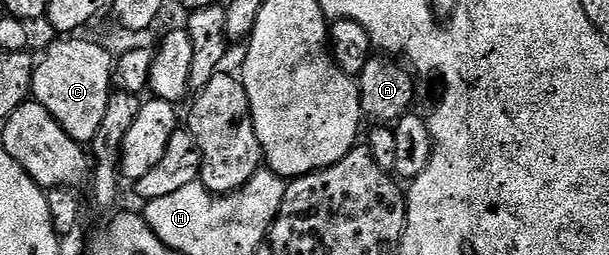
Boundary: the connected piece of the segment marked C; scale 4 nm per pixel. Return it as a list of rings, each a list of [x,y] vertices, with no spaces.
[[[61,38],[58,44],[53,44],[45,52],[45,57],[36,61],[33,70],[33,90],[31,93],[32,99],[38,104],[42,104],[44,108],[51,114],[51,118],[55,118],[55,122],[59,122],[59,126],[63,126],[63,130],[67,130],[67,134],[72,140],[77,141],[78,144],[88,145],[95,138],[95,134],[99,131],[100,124],[103,123],[103,118],[107,114],[107,102],[115,88],[115,56],[112,56],[107,49],[101,44],[96,44],[93,40],[77,40],[81,38]]]

